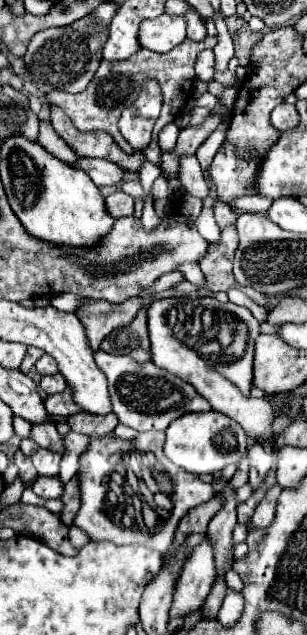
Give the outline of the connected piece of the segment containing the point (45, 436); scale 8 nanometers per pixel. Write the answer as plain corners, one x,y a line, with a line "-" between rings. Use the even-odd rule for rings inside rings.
51,422
33,426
33,430
31,430
31,440
33,440
35,444
39,444
41,448
49,448
49,450
57,450
57,454
65,454
63,436
57,432
57,428
55,428

